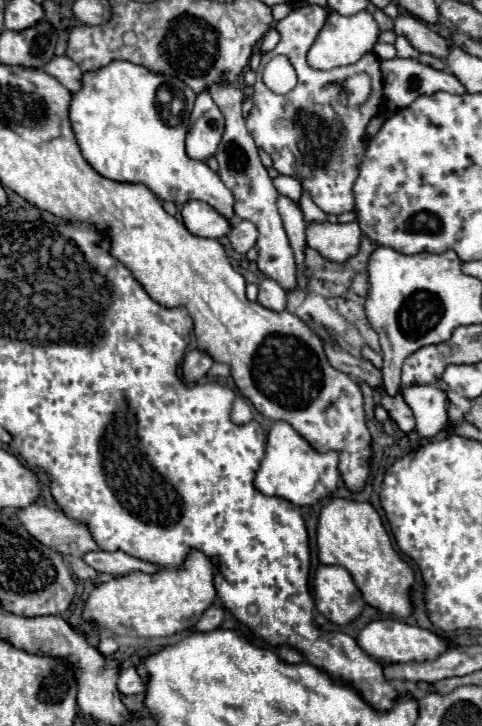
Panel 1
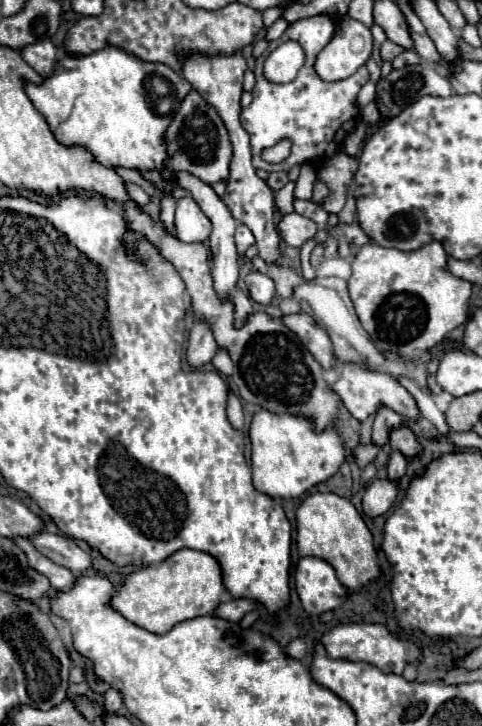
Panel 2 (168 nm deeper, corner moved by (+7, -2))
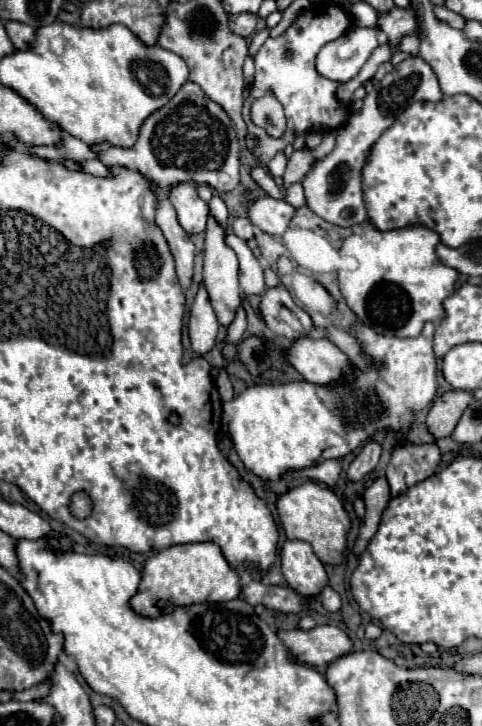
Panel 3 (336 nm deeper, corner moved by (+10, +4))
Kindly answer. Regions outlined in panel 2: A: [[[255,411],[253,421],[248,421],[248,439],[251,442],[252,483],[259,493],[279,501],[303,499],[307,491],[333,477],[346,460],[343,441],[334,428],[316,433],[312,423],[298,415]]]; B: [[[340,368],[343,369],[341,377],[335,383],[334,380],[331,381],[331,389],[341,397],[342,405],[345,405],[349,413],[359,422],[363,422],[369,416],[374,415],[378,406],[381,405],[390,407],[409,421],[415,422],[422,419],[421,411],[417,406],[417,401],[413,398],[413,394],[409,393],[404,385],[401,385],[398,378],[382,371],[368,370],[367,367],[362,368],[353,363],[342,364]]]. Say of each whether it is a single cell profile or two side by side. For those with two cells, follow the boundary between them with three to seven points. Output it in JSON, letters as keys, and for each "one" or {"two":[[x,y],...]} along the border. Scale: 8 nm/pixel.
{"A":"one","B":"one"}

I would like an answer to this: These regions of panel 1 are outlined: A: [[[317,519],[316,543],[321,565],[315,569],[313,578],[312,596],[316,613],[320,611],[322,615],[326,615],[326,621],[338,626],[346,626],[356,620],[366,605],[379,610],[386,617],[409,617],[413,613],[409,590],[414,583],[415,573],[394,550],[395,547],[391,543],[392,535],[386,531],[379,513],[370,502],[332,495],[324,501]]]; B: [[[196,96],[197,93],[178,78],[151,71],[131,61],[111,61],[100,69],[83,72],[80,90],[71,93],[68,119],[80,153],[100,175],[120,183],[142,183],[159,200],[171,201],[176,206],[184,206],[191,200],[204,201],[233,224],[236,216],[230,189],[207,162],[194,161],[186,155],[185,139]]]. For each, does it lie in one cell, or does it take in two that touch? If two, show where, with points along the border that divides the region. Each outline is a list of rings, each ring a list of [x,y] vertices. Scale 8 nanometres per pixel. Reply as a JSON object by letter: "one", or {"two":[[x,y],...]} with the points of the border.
{"A":{"two":[[321,564],[330,563],[343,566],[366,604]]},"B":"one"}

